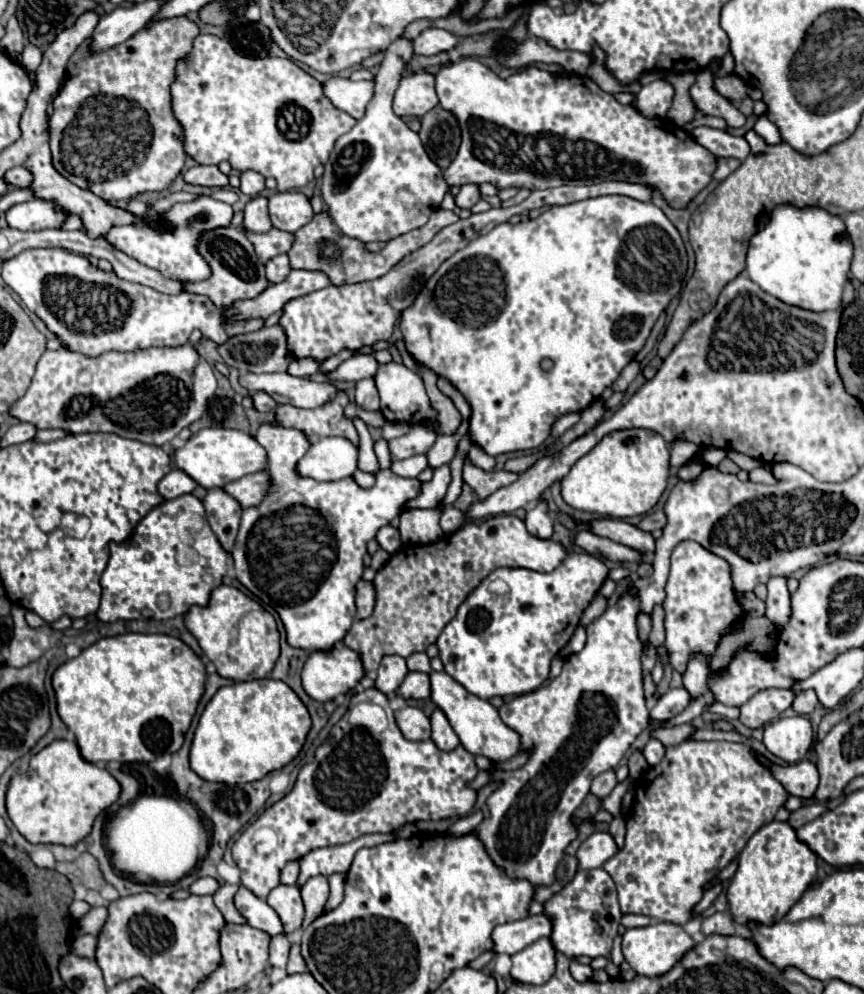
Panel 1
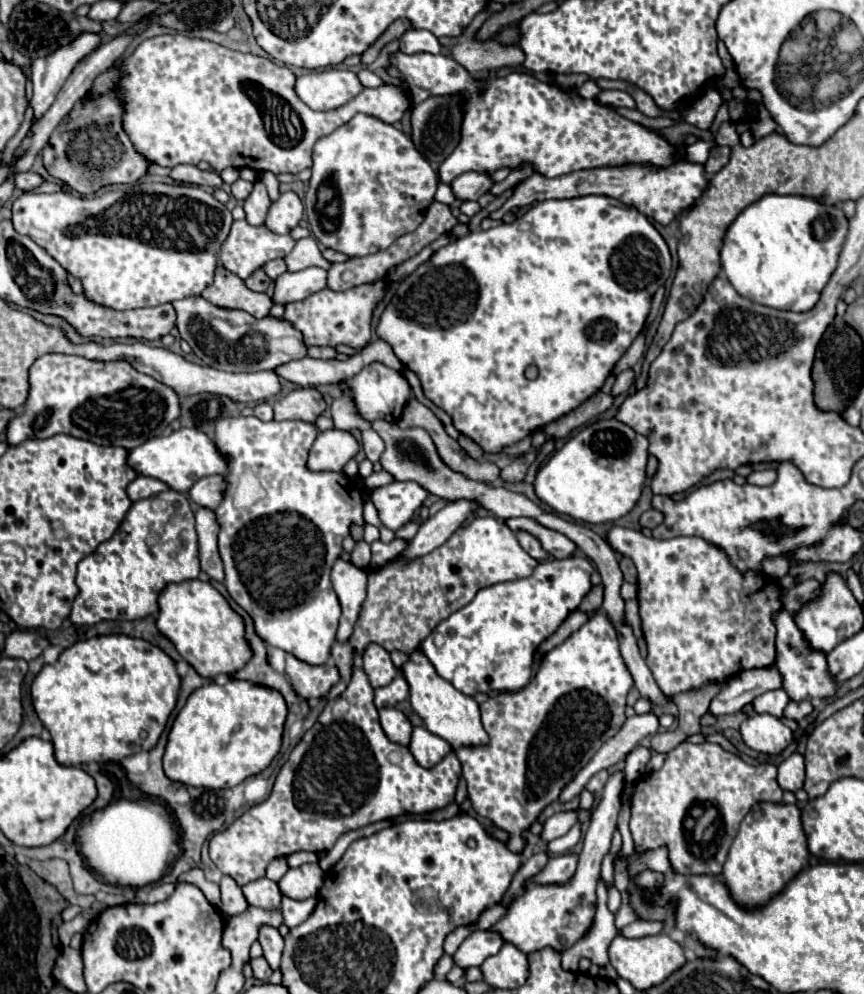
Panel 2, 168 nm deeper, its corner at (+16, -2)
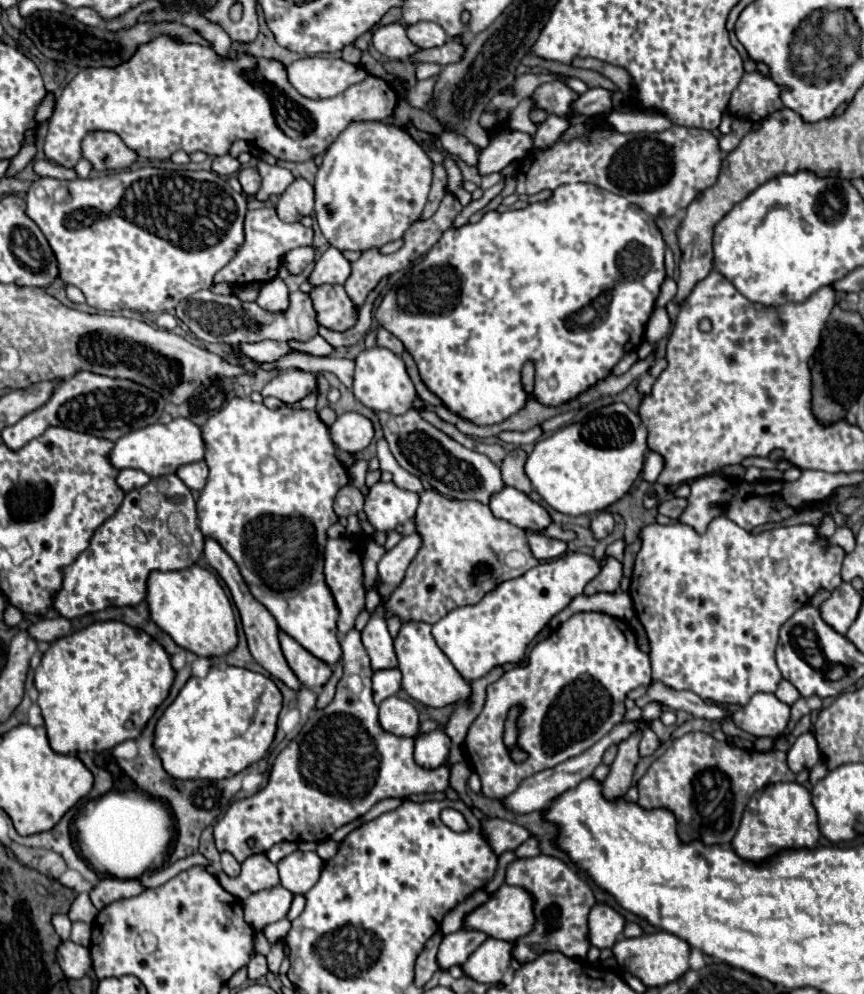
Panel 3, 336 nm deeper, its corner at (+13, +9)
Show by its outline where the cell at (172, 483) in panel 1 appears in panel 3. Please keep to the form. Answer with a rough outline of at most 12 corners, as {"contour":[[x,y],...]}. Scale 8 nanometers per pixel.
{"contour":[[133,468],[121,470],[117,484],[123,492],[141,488],[151,478]]}

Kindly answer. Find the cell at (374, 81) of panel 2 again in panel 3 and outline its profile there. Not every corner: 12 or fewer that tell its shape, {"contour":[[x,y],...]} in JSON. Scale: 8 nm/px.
{"contour":[[417,64],[417,80],[433,78],[439,64]]}

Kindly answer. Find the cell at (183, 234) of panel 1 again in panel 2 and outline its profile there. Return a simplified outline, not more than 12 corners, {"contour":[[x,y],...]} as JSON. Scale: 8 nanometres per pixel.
{"contour":[[198,185],[22,193],[12,225],[136,309],[200,295],[232,215]]}

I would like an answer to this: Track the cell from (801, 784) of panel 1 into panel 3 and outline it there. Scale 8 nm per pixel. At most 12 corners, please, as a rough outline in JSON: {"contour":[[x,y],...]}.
{"contour":[[811,732],[801,734],[787,752],[789,768],[799,774],[821,760]]}

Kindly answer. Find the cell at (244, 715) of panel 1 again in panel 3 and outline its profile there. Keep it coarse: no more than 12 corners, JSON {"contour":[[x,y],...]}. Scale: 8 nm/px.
{"contour":[[237,666],[191,676],[155,724],[177,780],[265,756],[281,692]]}

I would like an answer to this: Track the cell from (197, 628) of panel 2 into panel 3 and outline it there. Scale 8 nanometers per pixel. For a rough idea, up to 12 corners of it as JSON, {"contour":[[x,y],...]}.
{"contour":[[199,564],[147,578],[151,620],[213,658],[237,646],[231,600]]}

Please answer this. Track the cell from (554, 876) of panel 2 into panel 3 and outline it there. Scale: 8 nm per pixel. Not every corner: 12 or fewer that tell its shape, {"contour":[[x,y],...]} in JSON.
{"contour":[[553,856],[519,858],[505,884],[533,898],[535,926],[513,960],[545,952],[583,962],[597,900]]}

